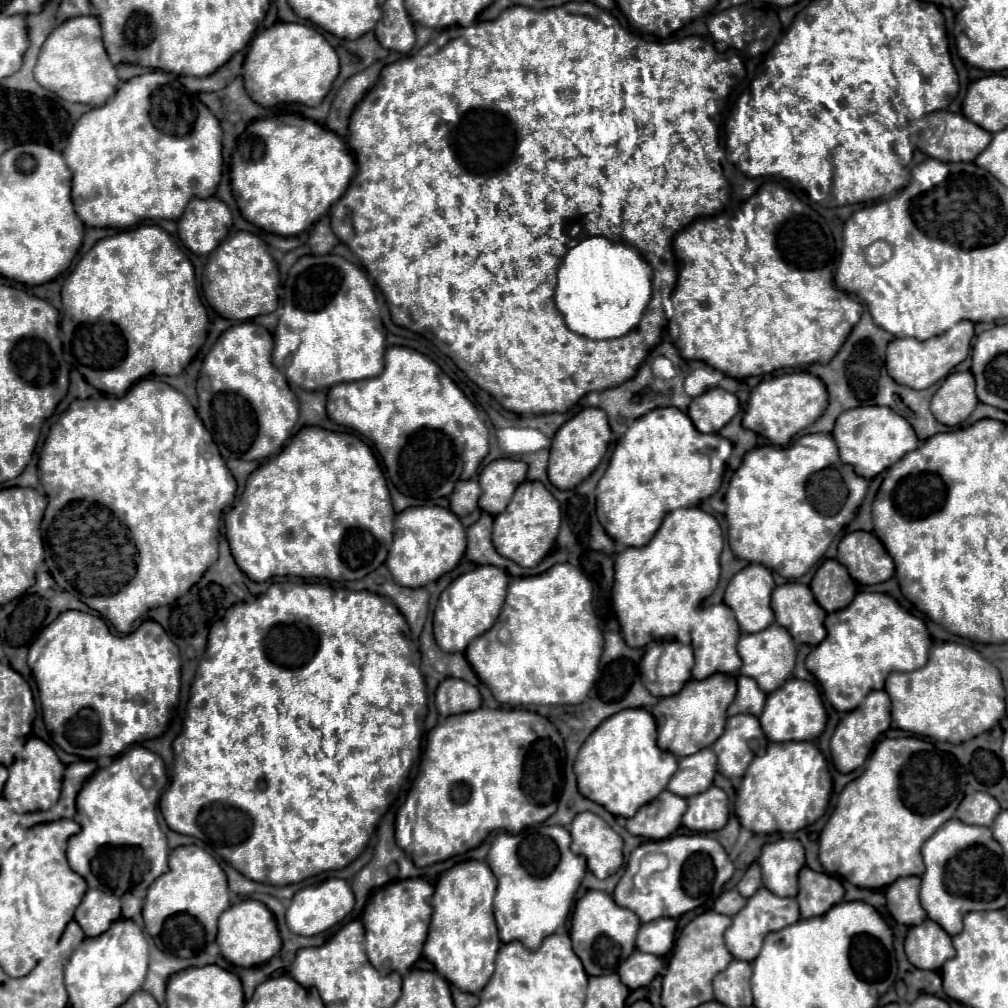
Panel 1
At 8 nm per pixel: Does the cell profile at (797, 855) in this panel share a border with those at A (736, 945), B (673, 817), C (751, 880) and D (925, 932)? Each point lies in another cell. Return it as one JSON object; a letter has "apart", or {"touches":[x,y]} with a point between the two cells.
{"A":{"touches":[776,894]},"B":"apart","C":{"touches":[760,871]},"D":"apart"}

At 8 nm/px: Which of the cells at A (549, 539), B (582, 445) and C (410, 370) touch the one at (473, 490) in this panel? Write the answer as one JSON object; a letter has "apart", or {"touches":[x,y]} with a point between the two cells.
{"A":"apart","B":"apart","C":{"touches":[459,481]}}

